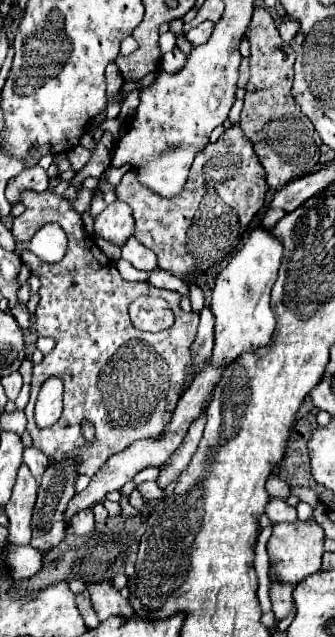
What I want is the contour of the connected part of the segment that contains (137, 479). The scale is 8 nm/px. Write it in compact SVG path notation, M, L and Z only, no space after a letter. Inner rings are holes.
M150 467L142 470L134 477L134 482L140 484L144 481L157 481L160 473L160 468Z

